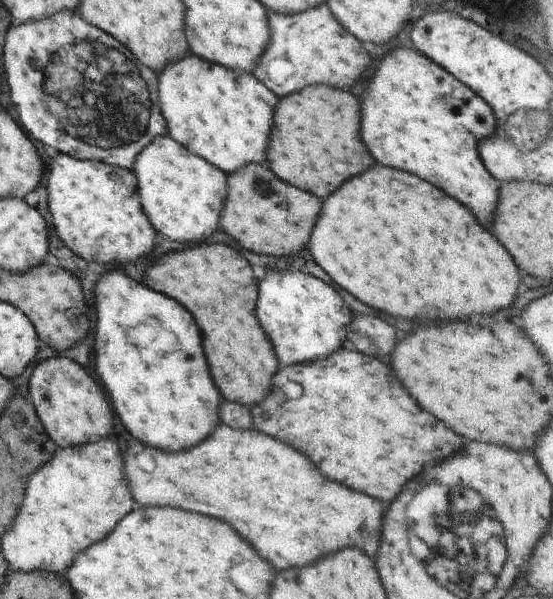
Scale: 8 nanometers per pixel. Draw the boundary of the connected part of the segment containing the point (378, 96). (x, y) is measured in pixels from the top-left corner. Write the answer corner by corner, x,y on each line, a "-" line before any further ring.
398,48
379,63
379,68
363,97
363,141
381,165
389,165
393,169
403,169
419,175
431,185
443,189
461,205
467,205
467,209
477,217
479,223
487,227
492,225
501,182
484,166
481,155
485,151
480,145
481,141
495,137
499,121
494,116
491,106
487,105
479,94
416,49

